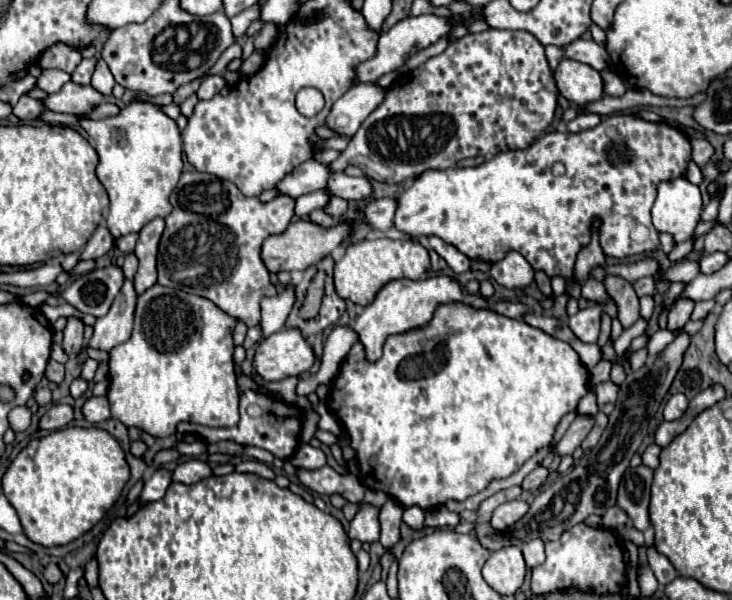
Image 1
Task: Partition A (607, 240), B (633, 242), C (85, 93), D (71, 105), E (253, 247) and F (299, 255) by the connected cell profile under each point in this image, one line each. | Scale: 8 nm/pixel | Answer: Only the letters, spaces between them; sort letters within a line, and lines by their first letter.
A B
C D
E
F

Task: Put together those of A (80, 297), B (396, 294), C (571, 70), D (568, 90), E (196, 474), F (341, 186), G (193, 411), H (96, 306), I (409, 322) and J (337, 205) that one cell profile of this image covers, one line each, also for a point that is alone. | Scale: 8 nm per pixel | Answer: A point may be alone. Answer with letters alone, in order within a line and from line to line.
A H
B I
C D
E
F
G
J

